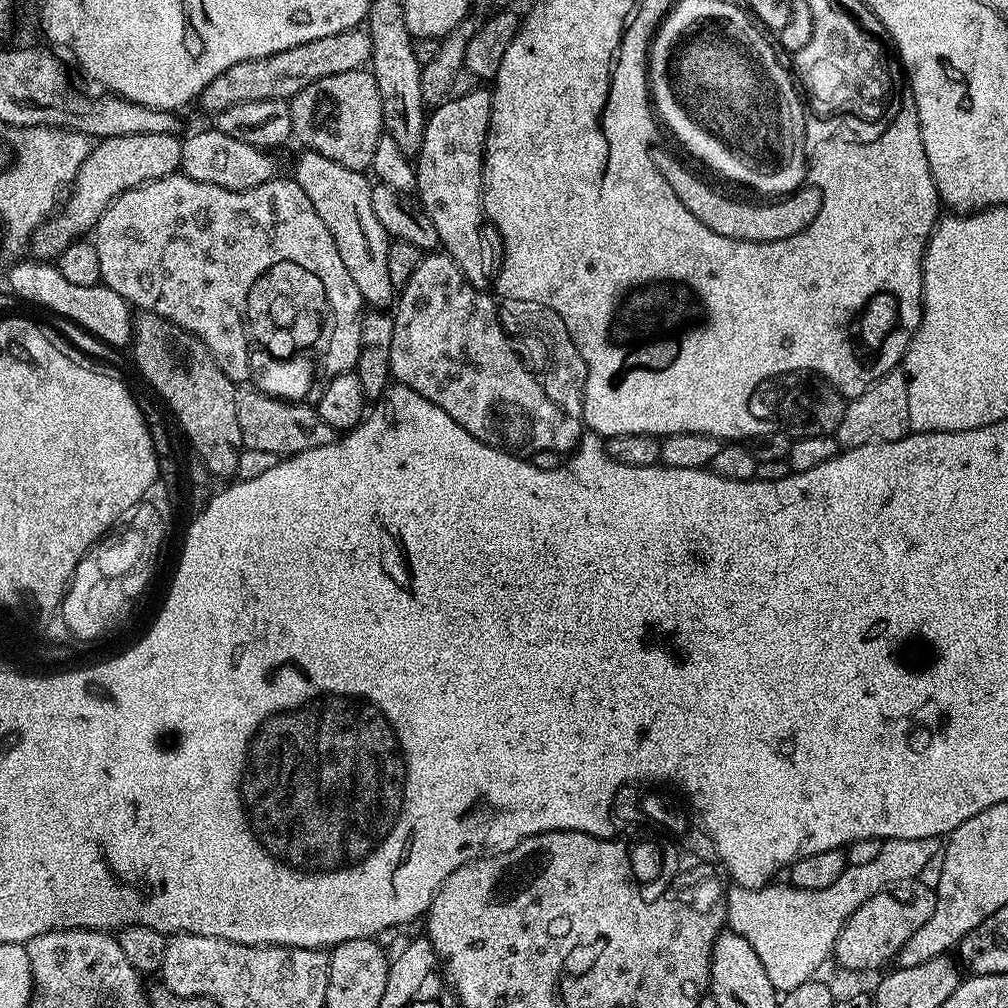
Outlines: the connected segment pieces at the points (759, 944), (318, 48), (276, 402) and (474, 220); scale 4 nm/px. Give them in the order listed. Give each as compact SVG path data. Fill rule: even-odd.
M935 836L885 840L873 860L863 866L849 864L842 878L826 886L826 890L802 890L787 882L773 882L762 888L729 887L727 927L754 946L754 954L766 966L777 993L789 992L813 979L819 973L816 971L830 960L838 934L862 902L891 884L923 877L928 863L941 852L941 841Z
M352 29L327 35L325 38L314 39L313 42L279 51L278 54L272 54L266 58L235 63L205 86L198 97L198 104L201 104L209 114L215 114L239 102L291 100L311 82L364 68L371 61L371 56L371 38L365 29Z
M240 386L236 390L236 409L244 448L266 450L266 454L274 454L277 458L296 456L300 452L332 444L338 439L336 429L308 402L293 402L279 396L268 396L252 386Z
M477 86L470 94L452 96L443 104L435 105L427 117L424 141L420 154L415 157L416 190L421 209L438 229L440 248L462 270L466 282L481 290L488 290L494 284L494 270L488 266L484 254L484 236L480 233L480 223L485 223L482 189L484 186L484 143L488 137L488 123L492 113L492 93L487 87Z

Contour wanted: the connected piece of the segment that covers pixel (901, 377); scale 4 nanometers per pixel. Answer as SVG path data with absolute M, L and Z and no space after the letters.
M893 370L875 380L861 396L848 400L848 408L842 414L834 433L841 449L857 448L878 442L894 442L910 432L910 394L908 378L903 371Z

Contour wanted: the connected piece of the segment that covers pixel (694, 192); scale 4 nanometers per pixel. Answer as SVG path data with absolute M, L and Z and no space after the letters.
M657 151L656 171L670 186L674 194L678 194L680 206L696 219L698 224L706 226L714 234L722 234L722 238L734 238L746 242L782 242L786 238L794 238L802 230L818 218L818 210L822 210L822 194L811 186L801 186L794 192L781 195L773 204L747 204L744 200L731 200L720 192L715 192L704 180L699 180L680 160L675 160L668 152Z

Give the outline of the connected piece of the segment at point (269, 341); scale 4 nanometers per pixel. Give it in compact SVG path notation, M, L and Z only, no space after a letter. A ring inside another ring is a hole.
M183 174L160 177L118 193L98 218L94 236L101 267L100 279L106 287L117 292L133 309L158 314L197 336L210 350L226 378L233 382L247 381L250 376L249 365L244 362L240 364L240 311L243 310L244 303L256 308L256 312L248 316L248 336L257 344L257 349L268 353L270 357L286 359L297 354L311 354L315 363L323 370L324 376L331 378L336 375L334 368L340 368L344 372L344 364L340 364L340 360L348 360L348 356L340 356L340 352L344 352L344 348L348 348L348 352L356 348L356 320L365 311L364 299L362 294L358 294L358 286L354 286L354 278L350 278L350 270L346 270L342 257L338 254L338 246L334 246L334 238L330 238L330 230L326 230L326 222L318 218L318 210L310 206L310 198L306 198L302 186L298 186L295 179L277 178L250 190L226 190L222 186L198 182ZM340 320L344 320L344 340L340 340Z

